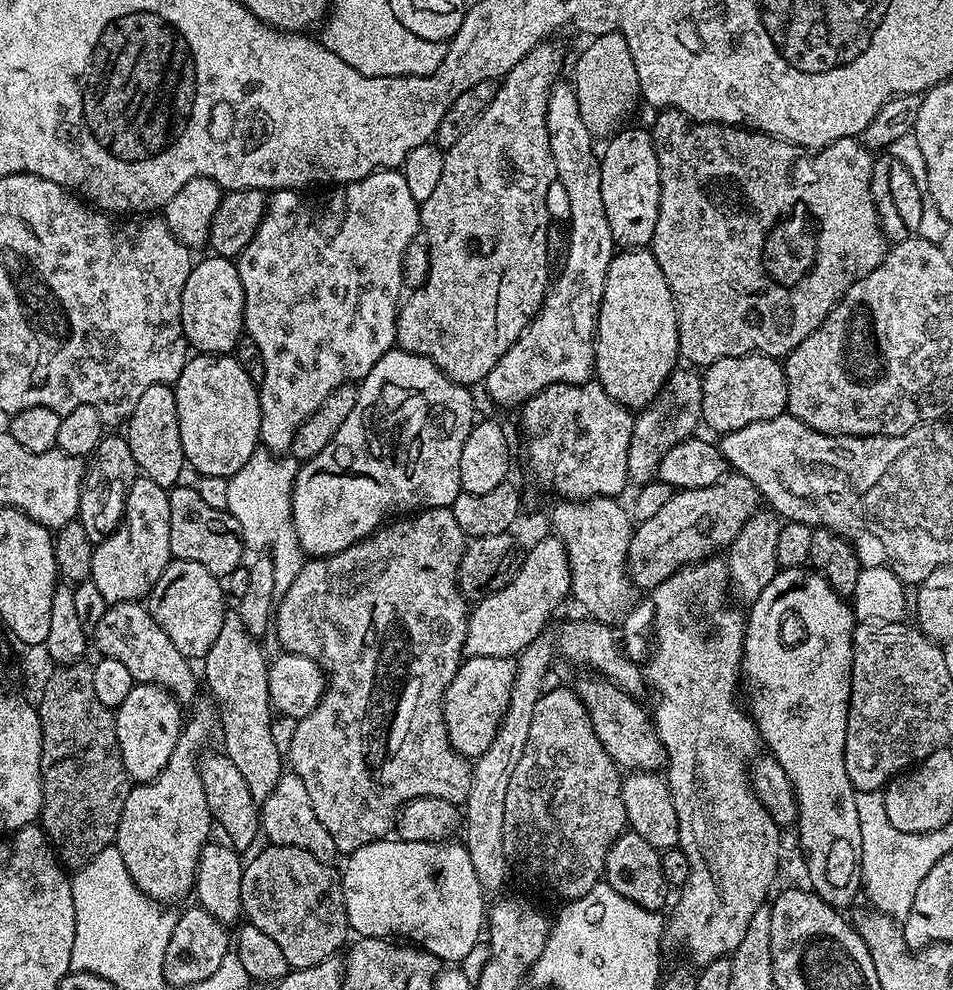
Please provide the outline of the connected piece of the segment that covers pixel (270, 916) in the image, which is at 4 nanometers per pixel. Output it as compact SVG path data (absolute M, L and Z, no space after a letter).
M268 844L264 849L244 864L242 874L242 916L258 930L263 930L276 943L286 957L289 969L318 966L318 962L331 960L340 947L345 947L344 939L350 936L348 915L344 905L344 886L341 877L332 869L331 863L298 850L298 846Z

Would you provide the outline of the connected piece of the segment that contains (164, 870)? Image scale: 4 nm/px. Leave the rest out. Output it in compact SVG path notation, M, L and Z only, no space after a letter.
M208 698L197 699L194 707L192 717L183 721L174 754L170 754L162 774L129 787L126 806L122 806L122 818L116 827L114 846L122 854L130 878L134 878L148 899L164 906L195 889L198 858L209 843L212 828L214 832L210 806L206 806L206 794L202 791L198 754L205 751L204 743L215 732L217 735L218 709Z

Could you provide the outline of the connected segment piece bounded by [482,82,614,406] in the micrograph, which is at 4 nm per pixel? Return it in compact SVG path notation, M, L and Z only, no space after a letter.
M558 82L552 87L550 94L550 102L548 103L548 113L546 114L546 122L548 123L548 133L550 134L550 150L552 157L556 163L556 180L564 187L564 196L568 199L568 253L564 256L564 265L560 268L560 273L555 273L554 279L551 281L548 293L544 295L544 304L540 308L540 313L529 322L528 327L524 329L523 334L514 342L514 346L510 346L510 350L506 350L506 354L502 354L502 358L498 358L498 366L494 366L494 370L490 370L488 377L484 379L482 385L483 391L488 391L488 396L496 404L516 404L523 405L534 394L538 394L542 390L546 390L555 384L586 384L593 379L594 369L596 367L596 323L598 322L598 314L600 313L600 303L602 302L602 290L606 286L606 270L610 270L610 262L614 255L614 245L612 243L612 235L610 234L610 222L606 222L606 206L602 206L602 178L600 177L600 161L598 152L592 149L594 138L590 134L590 130L586 130L586 122L582 122L580 111L578 110L578 98L576 97L576 89L571 83Z

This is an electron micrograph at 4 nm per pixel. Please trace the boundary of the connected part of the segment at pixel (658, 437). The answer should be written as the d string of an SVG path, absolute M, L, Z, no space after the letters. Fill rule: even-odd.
M677 366L666 378L662 390L654 399L635 413L630 434L628 455L629 477L648 482L656 476L658 466L666 454L678 442L689 439L696 427L701 427L702 382L701 373L688 366ZM684 367L684 368L683 368ZM692 371L692 372L691 372Z

